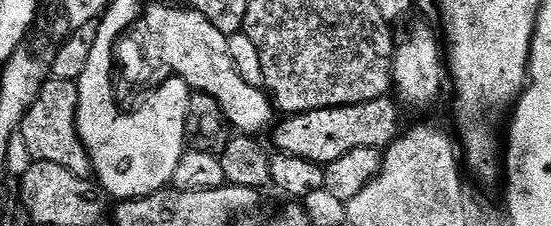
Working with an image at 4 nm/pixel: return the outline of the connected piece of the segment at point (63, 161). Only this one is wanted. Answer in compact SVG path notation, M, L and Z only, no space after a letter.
M50 77L42 84L38 98L31 104L22 120L19 137L27 144L27 152L33 162L59 164L59 168L67 168L67 172L75 172L75 176L92 179L93 162L77 127L78 108L79 88L76 82Z

